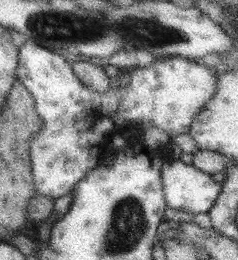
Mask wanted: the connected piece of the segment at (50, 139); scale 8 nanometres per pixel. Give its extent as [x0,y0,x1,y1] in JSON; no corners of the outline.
[16,41,219,200]

